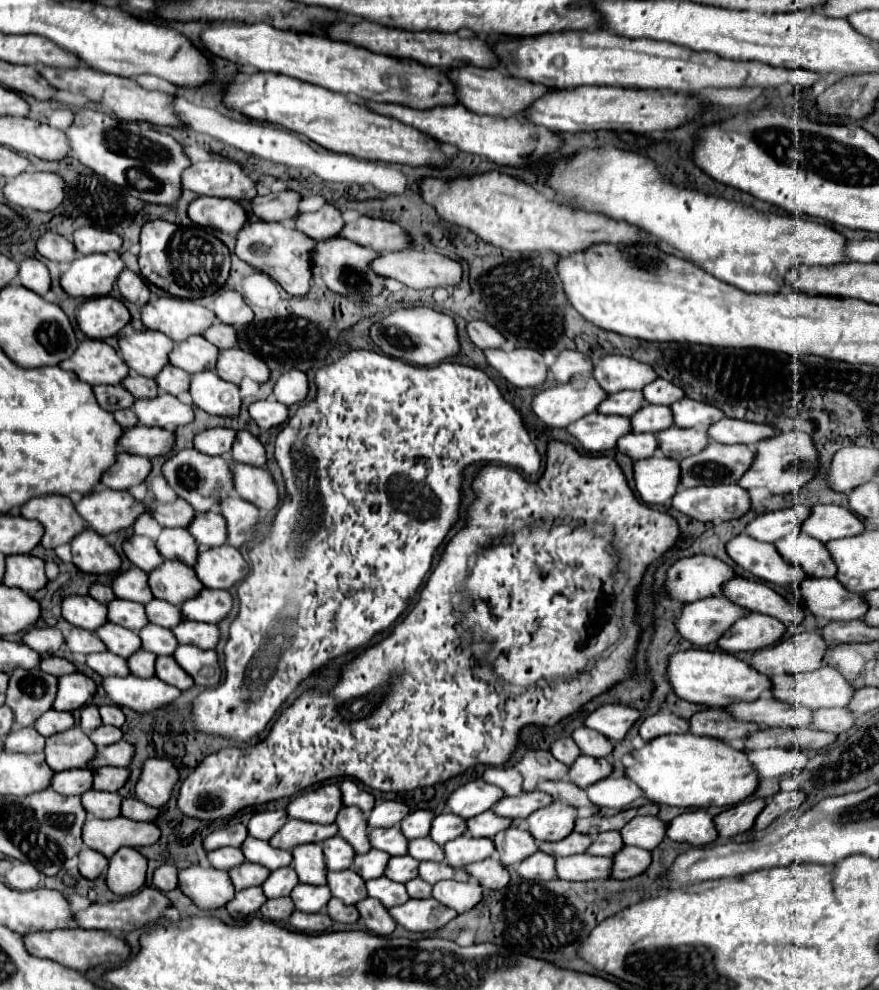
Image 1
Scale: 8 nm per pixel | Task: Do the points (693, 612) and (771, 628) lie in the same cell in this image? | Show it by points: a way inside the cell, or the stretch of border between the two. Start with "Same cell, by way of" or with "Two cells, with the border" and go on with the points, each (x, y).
Two cells, with the border (717, 644), (718, 639), (727, 631), (727, 628), (730, 628), (735, 623), (735, 620), (739, 619), (739, 616), (744, 616), (749, 612)

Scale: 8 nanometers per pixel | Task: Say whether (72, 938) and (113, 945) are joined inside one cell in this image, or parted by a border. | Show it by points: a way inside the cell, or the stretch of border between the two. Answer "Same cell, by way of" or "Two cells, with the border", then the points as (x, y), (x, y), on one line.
Same cell, by way of (90, 949)

